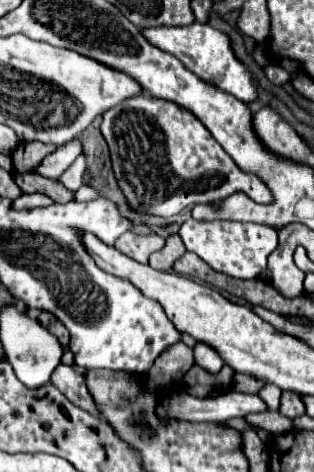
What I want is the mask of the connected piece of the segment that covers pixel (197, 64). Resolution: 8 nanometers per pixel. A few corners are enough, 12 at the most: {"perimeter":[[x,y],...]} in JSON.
{"perimeter":[[211,25],[145,29],[203,81],[257,101],[255,75]]}

